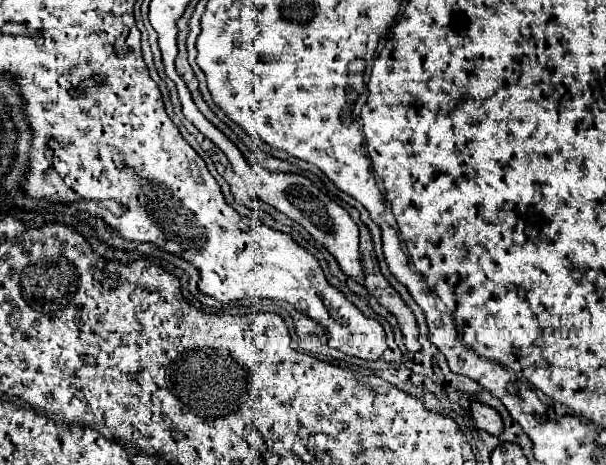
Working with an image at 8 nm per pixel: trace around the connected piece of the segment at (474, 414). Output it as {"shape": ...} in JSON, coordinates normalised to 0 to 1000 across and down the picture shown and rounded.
{"shape":[[[781,867],[777,871],[777,901],[784,905],[784,914],[810,935],[827,935],[830,927],[830,905],[827,905],[827,892],[807,875],[807,871],[797,871],[797,867]]]}

